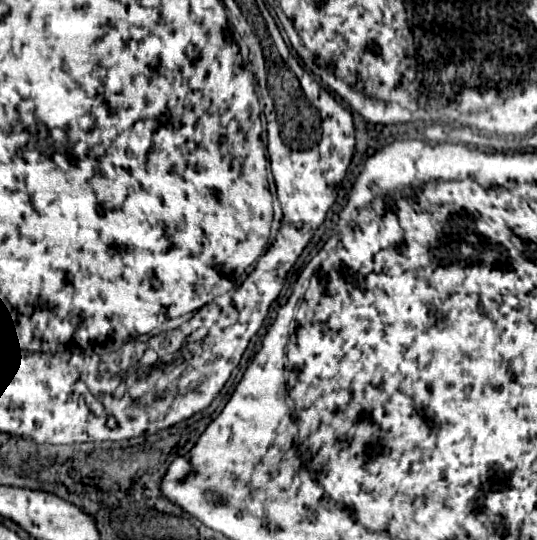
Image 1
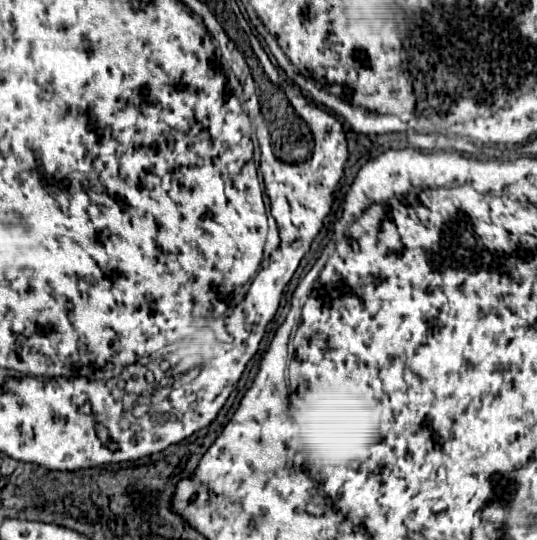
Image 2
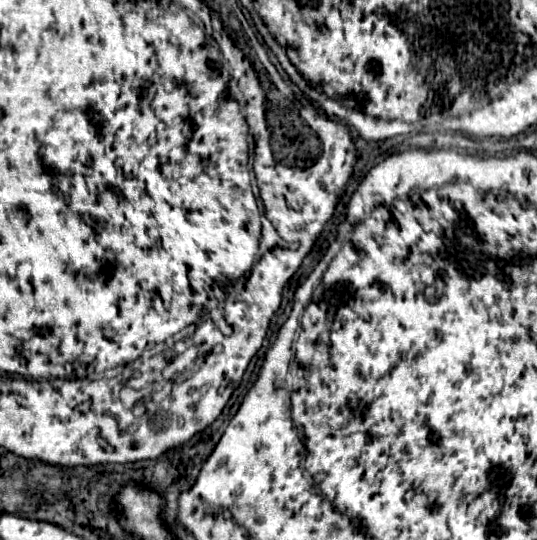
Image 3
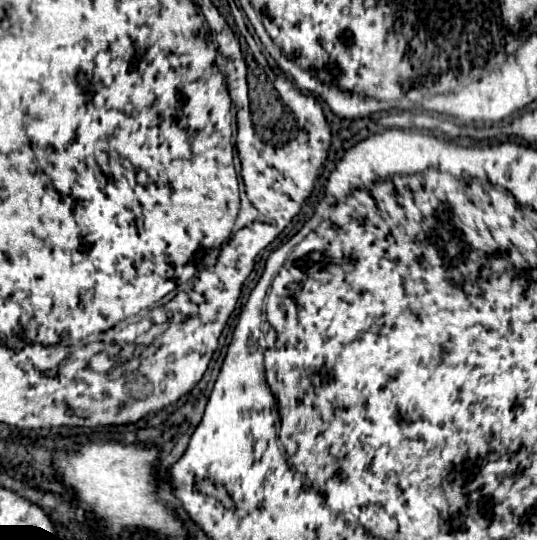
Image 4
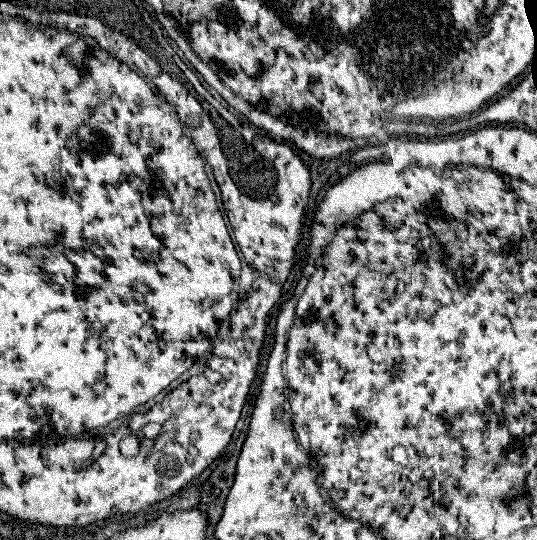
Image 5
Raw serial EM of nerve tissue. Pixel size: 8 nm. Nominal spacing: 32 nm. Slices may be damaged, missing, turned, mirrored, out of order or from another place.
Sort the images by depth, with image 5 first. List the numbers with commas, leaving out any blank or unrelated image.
5, 4, 3, 2, 1

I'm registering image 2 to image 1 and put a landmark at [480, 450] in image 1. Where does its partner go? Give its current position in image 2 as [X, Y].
[483, 461]

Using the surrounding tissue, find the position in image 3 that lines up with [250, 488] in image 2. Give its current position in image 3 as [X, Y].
[248, 498]

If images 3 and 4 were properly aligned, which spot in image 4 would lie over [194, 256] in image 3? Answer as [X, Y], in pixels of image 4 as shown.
[174, 232]

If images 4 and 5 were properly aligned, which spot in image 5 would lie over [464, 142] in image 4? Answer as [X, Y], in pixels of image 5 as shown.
[443, 136]

